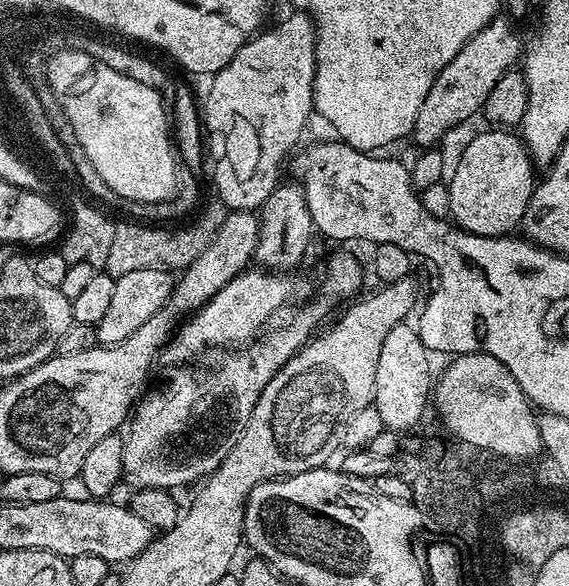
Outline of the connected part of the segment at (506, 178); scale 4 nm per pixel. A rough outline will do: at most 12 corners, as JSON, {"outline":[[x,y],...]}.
{"outline":[[510,130],[474,136],[448,176],[453,223],[519,227],[536,165]]}

